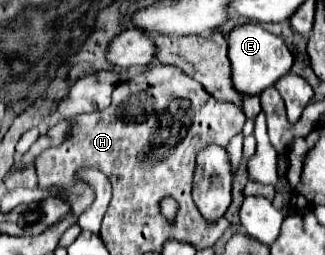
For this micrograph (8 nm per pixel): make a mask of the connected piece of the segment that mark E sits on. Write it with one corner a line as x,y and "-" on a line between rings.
245,23
235,27
229,37
229,61
231,61
231,81
235,83
235,89
243,95
259,95
263,89
275,85
293,65
293,53
285,45
285,41
269,31
265,31
261,25

